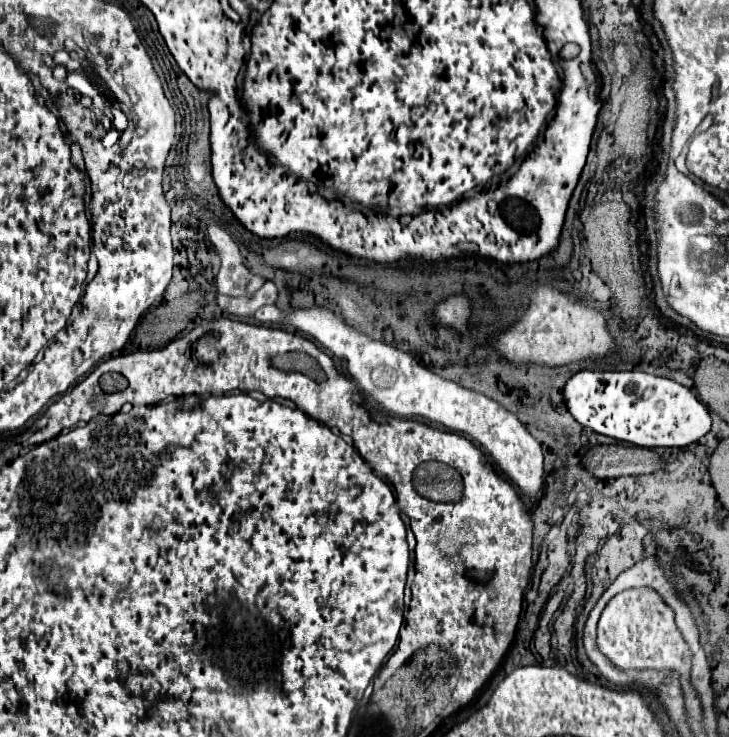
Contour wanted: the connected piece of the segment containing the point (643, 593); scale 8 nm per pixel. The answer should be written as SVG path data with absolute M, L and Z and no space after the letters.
M627 589L607 603L607 607L601 613L599 627L597 627L597 647L617 669L625 669L625 671L627 669L671 669L671 671L677 671L681 675L681 687L683 687L683 693L687 699L687 707L691 711L695 707L695 713L697 713L699 703L689 685L691 651L687 649L687 643L683 641L683 637L673 621L673 611L663 603L663 599L653 589Z

